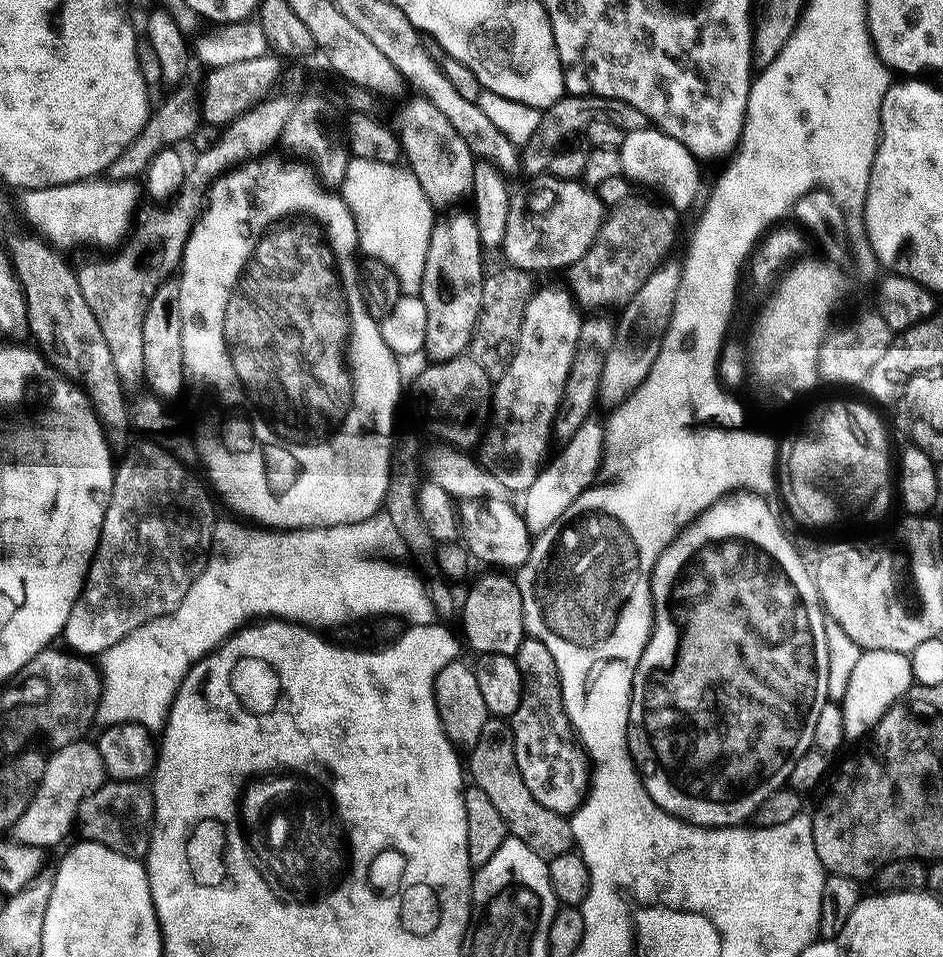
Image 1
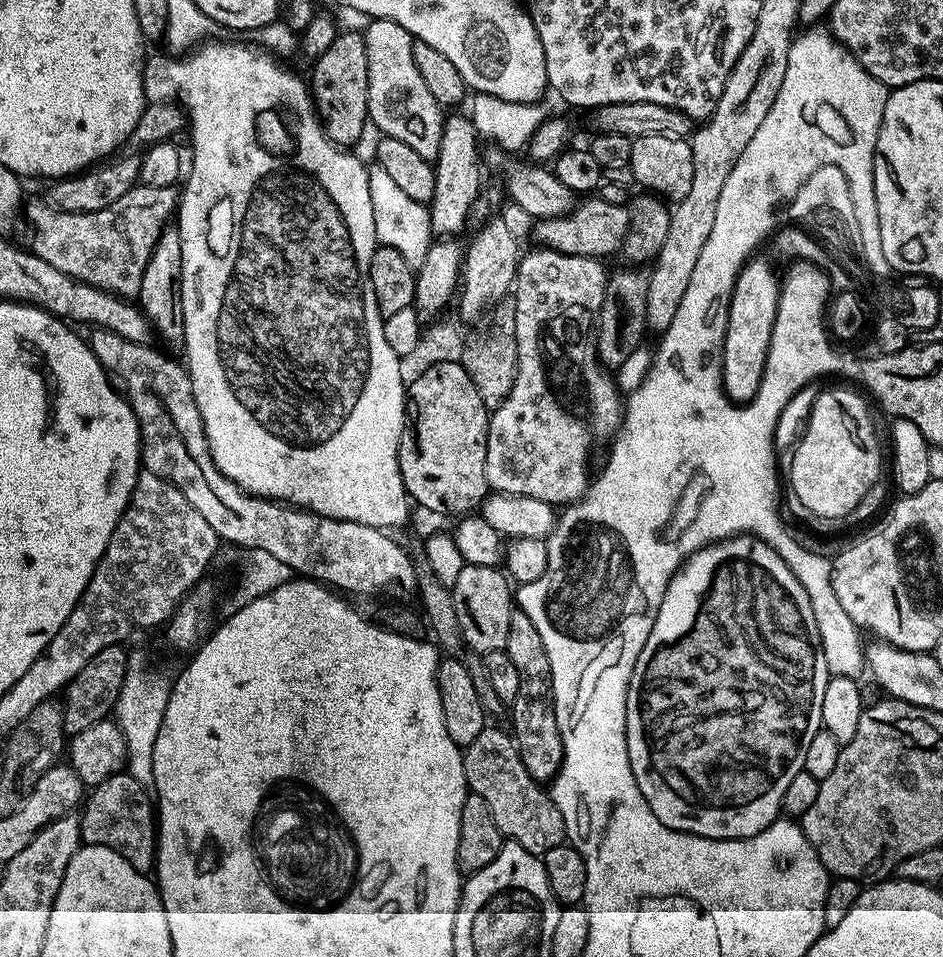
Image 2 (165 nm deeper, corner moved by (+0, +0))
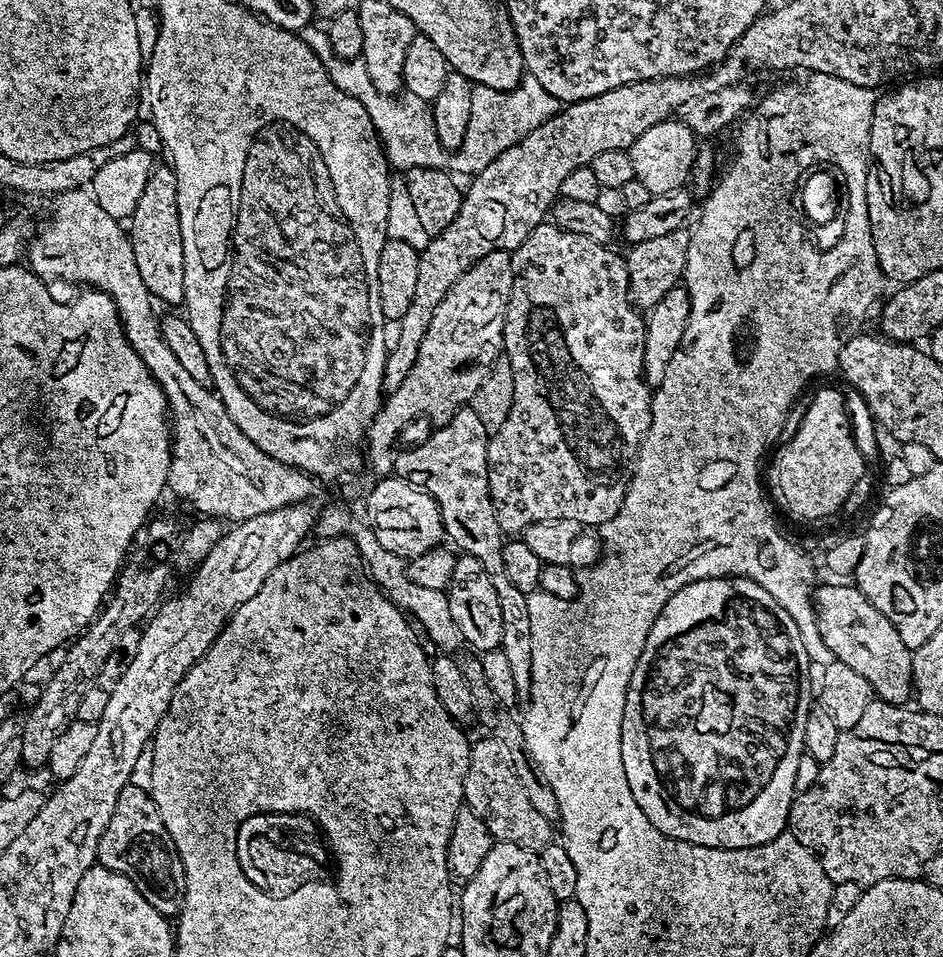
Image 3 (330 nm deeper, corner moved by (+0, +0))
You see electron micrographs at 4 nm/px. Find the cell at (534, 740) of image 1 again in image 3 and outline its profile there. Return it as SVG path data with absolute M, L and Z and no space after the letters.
M470 406L459 410L439 425L441 428L429 431L424 441L405 447L394 456L394 472L405 484L430 494L440 507L445 537L460 547L466 556L478 558L498 594L498 607L502 609L502 642L499 648L510 662L514 673L514 690L517 701L527 701L532 692L532 635L530 634L530 606L525 592L518 590L504 569L505 537L498 526L496 511L488 485L488 441L490 434L478 414Z

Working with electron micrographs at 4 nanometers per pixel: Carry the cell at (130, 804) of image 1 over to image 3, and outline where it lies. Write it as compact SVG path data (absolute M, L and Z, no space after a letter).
M130 783L124 787L122 794L118 794L118 802L114 802L114 814L110 814L110 822L106 822L106 830L98 842L96 859L100 866L125 875L161 915L172 918L179 913L184 867L156 804L146 790Z

